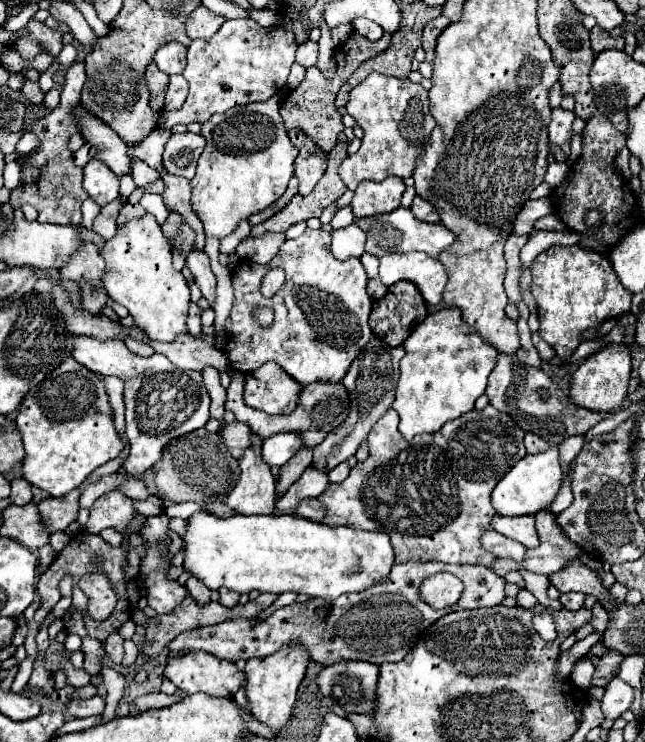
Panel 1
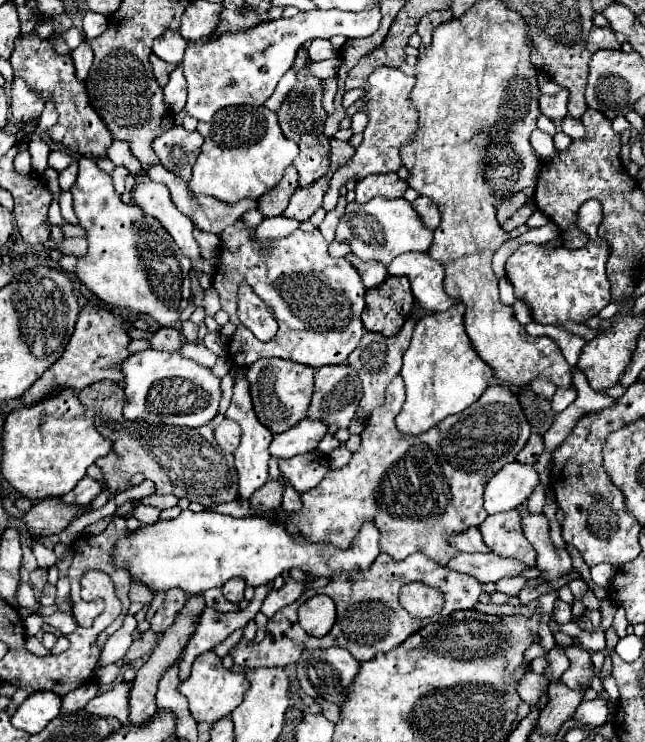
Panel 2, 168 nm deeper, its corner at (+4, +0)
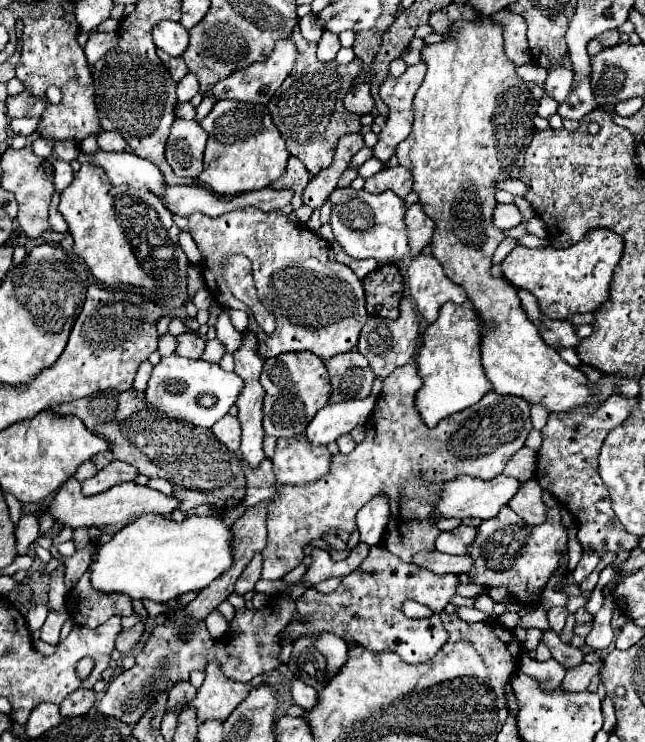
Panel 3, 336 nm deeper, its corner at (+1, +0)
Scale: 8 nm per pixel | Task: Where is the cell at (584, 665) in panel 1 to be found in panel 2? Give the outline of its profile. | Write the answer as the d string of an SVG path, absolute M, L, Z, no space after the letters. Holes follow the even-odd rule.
M555 644L555 648L549 650L547 660L549 660L549 670L545 674L547 680L559 680L561 674L569 668L569 658L565 654L565 644Z

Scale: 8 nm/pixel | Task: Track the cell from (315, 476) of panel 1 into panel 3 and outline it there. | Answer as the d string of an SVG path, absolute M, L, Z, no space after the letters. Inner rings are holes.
M304 434L280 438L272 456L276 480L280 484L316 482L330 468L330 452L326 446L312 446Z

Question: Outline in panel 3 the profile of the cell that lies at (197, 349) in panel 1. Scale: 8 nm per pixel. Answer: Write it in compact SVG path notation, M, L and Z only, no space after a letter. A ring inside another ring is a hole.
M216 338L216 340L208 340L206 342L206 352L204 352L204 358L206 362L220 362L220 358L224 356L224 344Z

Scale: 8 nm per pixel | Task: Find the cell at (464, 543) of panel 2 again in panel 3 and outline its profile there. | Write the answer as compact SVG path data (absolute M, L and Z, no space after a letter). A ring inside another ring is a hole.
M462 524L450 532L440 532L434 542L434 548L444 554L466 554L474 536L476 536L476 528Z

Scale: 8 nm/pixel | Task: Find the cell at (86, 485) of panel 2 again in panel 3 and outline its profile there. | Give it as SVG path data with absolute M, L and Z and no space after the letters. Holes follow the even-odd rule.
M114 460L108 466L104 466L94 478L88 478L86 482L82 482L82 494L84 496L94 496L94 494L100 494L104 490L110 490L116 484L130 482L136 476L138 476L138 470L134 466Z

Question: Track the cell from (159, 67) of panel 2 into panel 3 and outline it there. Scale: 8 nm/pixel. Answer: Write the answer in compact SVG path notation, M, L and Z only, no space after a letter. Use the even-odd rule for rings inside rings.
M158 52L158 56L160 56L160 60L166 64L166 68L168 68L168 72L172 74L172 78L176 80L176 82L180 82L186 74L188 74L188 68L186 68L186 64L184 64L184 60L182 60L182 56L168 56L166 52Z

